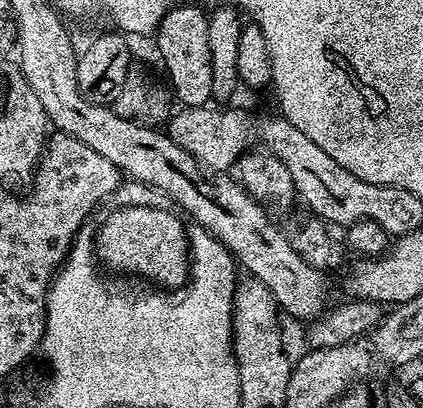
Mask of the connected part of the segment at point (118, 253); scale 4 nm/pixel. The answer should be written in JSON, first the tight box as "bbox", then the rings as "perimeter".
{"bbox":[93,205,189,289],"perimeter":[[[160,205],[150,207],[119,207],[104,221],[93,235],[93,251],[98,262],[104,268],[112,267],[115,271],[124,271],[127,275],[140,275],[143,279],[152,279],[159,289],[182,287],[189,278],[189,231],[174,215],[174,210],[166,211]]]}

